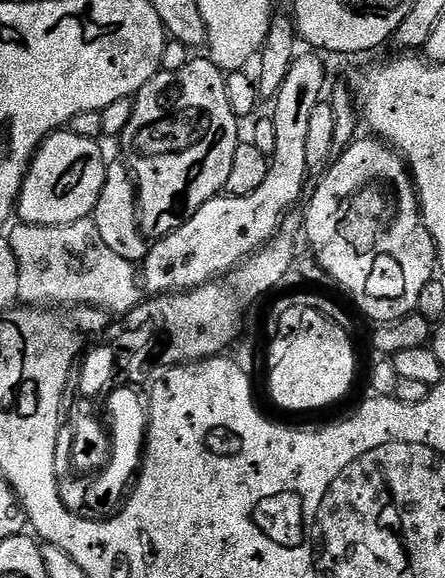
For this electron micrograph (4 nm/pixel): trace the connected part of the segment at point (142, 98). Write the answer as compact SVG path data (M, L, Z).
M206 56L188 60L181 71L160 71L145 87L141 87L133 100L135 107L121 138L122 156L135 178L139 198L139 230L148 239L158 239L177 231L209 199L220 196L229 183L229 170L233 168L233 154L241 143L240 118L229 107L229 95L225 95L227 78Z

